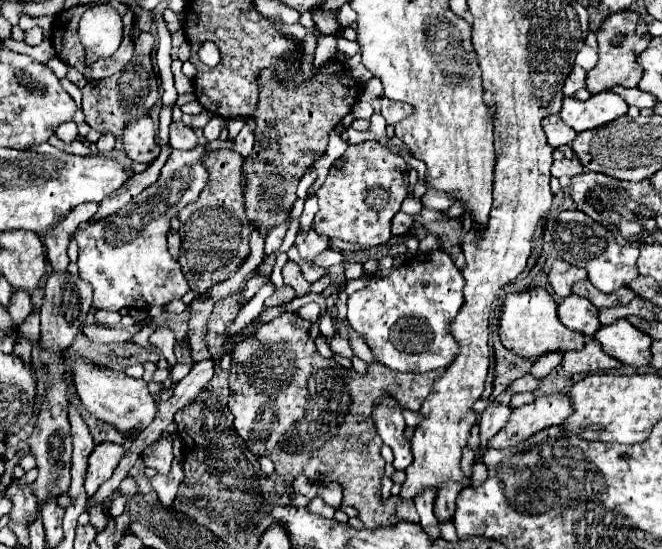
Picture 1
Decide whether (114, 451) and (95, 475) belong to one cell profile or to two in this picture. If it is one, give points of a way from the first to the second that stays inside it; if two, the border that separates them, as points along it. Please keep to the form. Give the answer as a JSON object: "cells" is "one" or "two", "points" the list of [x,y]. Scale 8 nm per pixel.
{"cells":"one","points":[[101,463]]}

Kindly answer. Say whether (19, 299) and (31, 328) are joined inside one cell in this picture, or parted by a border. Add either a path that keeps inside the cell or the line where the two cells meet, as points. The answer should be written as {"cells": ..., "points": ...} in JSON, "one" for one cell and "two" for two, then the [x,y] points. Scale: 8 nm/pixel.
{"cells":"two","points":[[19,329],[20,326],[22,326],[22,324],[29,318],[29,315],[34,312]]}

